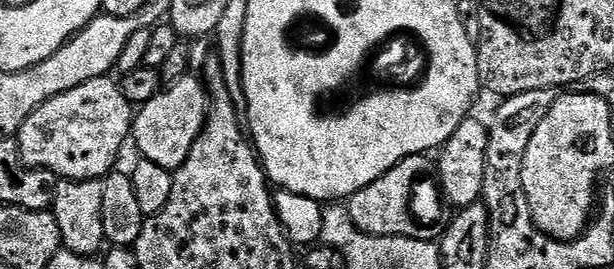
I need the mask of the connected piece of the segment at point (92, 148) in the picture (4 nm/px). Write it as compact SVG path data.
M100 76L91 82L83 82L83 86L75 86L75 90L67 90L67 94L59 94L36 108L16 134L17 149L28 168L54 172L61 180L101 180L114 171L113 163L119 153L119 146L132 133L134 115L134 105L129 104L121 93L120 83L109 76Z

